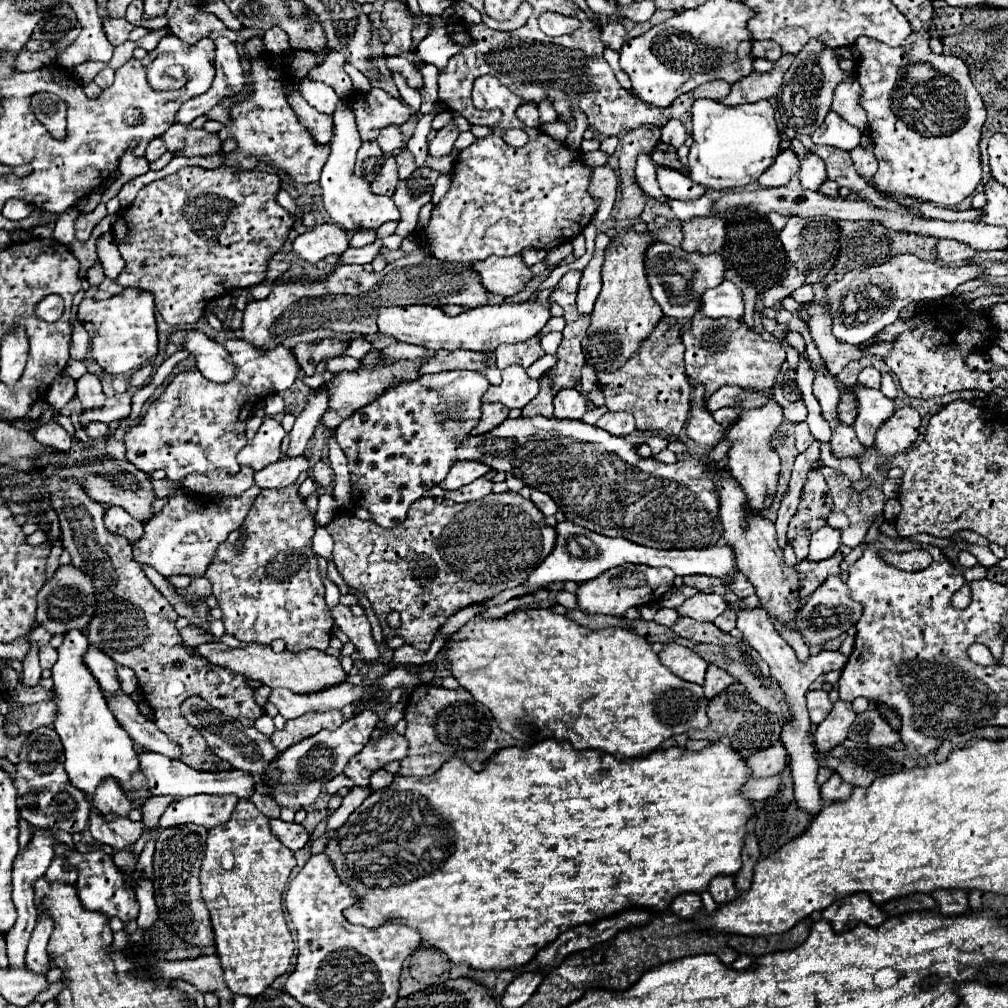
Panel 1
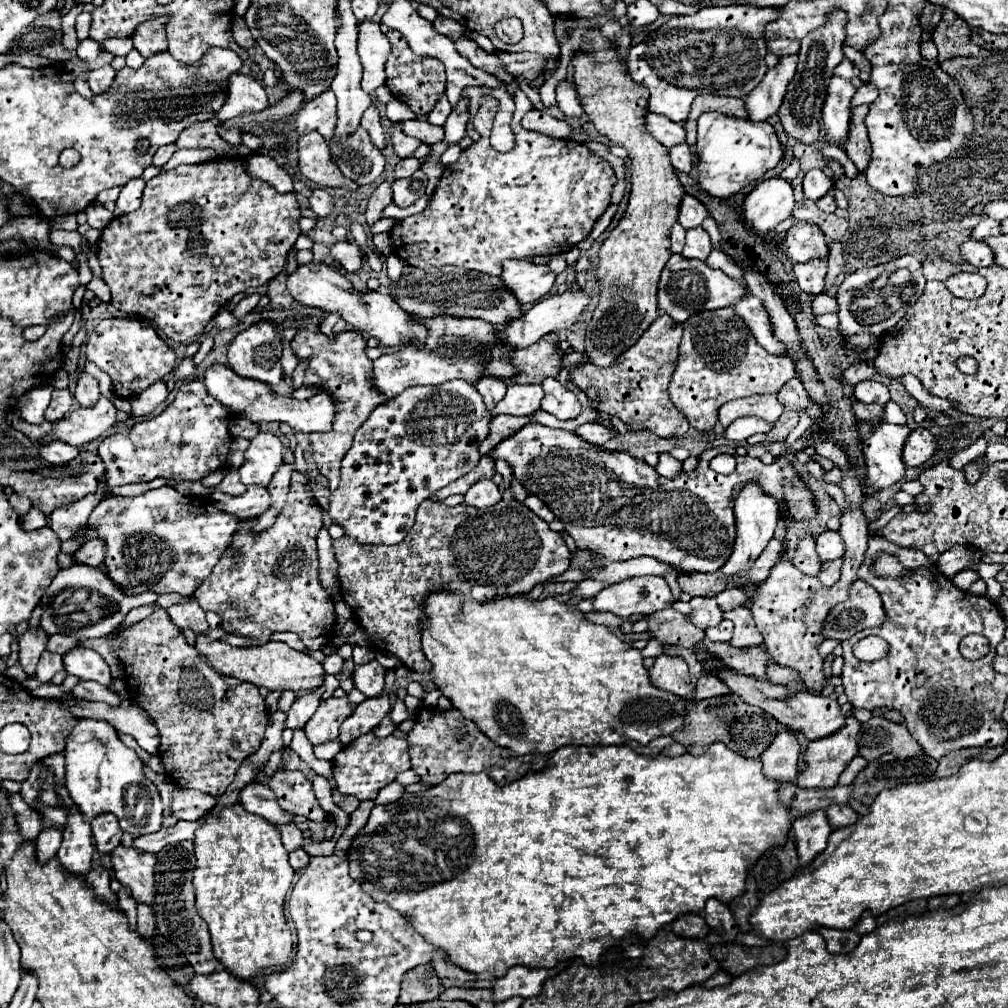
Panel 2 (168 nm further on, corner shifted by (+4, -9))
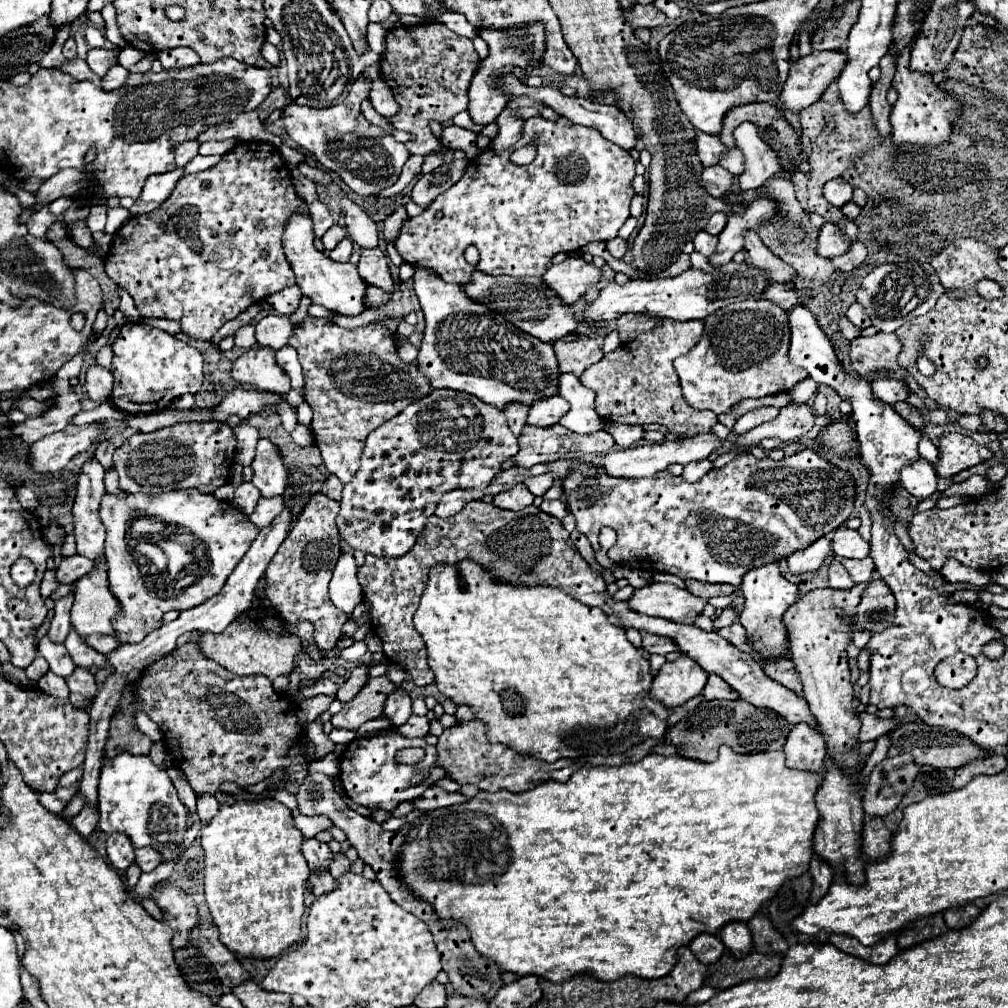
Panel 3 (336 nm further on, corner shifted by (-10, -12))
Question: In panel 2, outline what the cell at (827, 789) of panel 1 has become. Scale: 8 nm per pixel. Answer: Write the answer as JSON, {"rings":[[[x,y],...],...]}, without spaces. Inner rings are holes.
{"rings":[[[830,805],[826,815],[828,815],[828,821],[830,821],[832,829],[848,827],[848,825],[854,825],[858,821],[858,815],[854,813],[854,809],[846,807],[846,805]]]}

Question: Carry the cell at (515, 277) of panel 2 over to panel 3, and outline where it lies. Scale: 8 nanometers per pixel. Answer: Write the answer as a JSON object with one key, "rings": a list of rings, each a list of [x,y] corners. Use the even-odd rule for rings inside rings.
{"rings":[[[566,258],[562,264],[552,264],[544,276],[544,284],[564,302],[576,302],[588,286],[600,280],[600,270],[594,264],[584,262],[584,258]]]}

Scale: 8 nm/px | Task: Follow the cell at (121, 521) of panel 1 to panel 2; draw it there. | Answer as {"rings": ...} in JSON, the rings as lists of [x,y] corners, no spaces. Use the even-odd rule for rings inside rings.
{"rings":[[[92,539],[86,541],[74,555],[72,555],[74,563],[84,563],[84,565],[92,565],[98,567],[104,561],[104,543],[100,539]]]}

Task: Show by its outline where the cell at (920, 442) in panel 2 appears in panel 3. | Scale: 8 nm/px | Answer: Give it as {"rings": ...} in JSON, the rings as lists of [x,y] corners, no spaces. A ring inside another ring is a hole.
{"rings":[[[942,434],[938,442],[938,452],[940,454],[934,464],[934,470],[942,478],[954,476],[992,456],[992,452],[986,446],[980,446],[964,434]]]}

